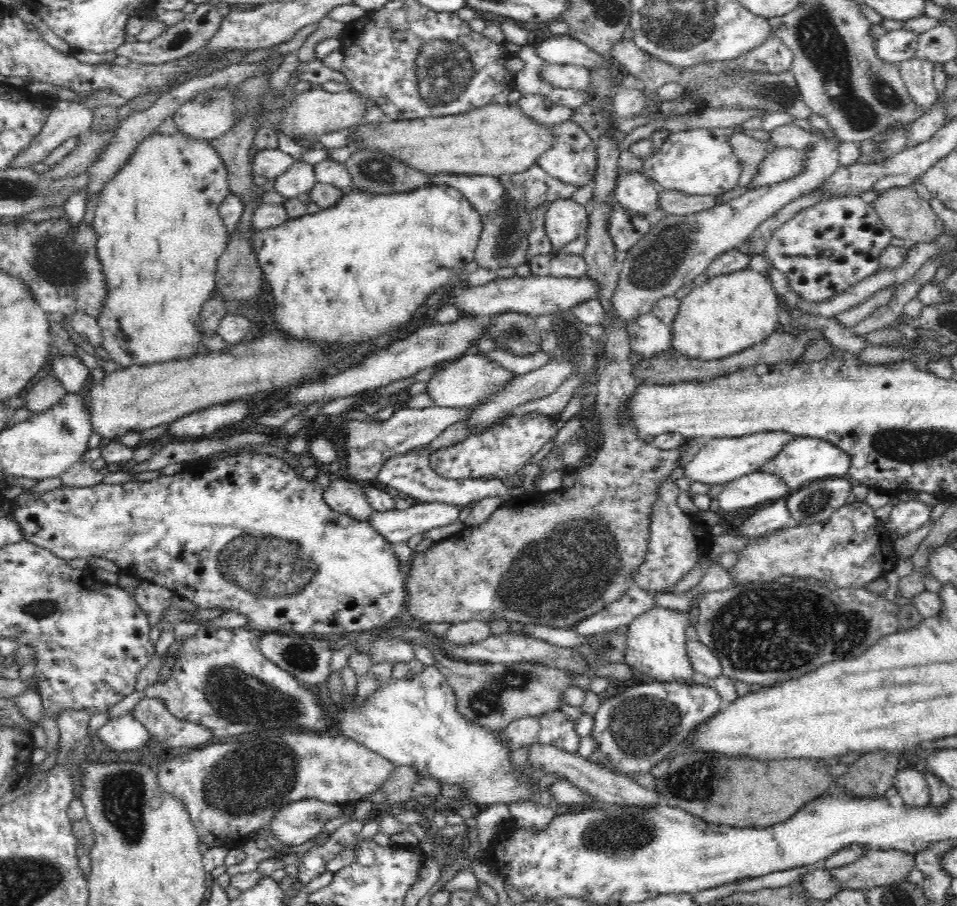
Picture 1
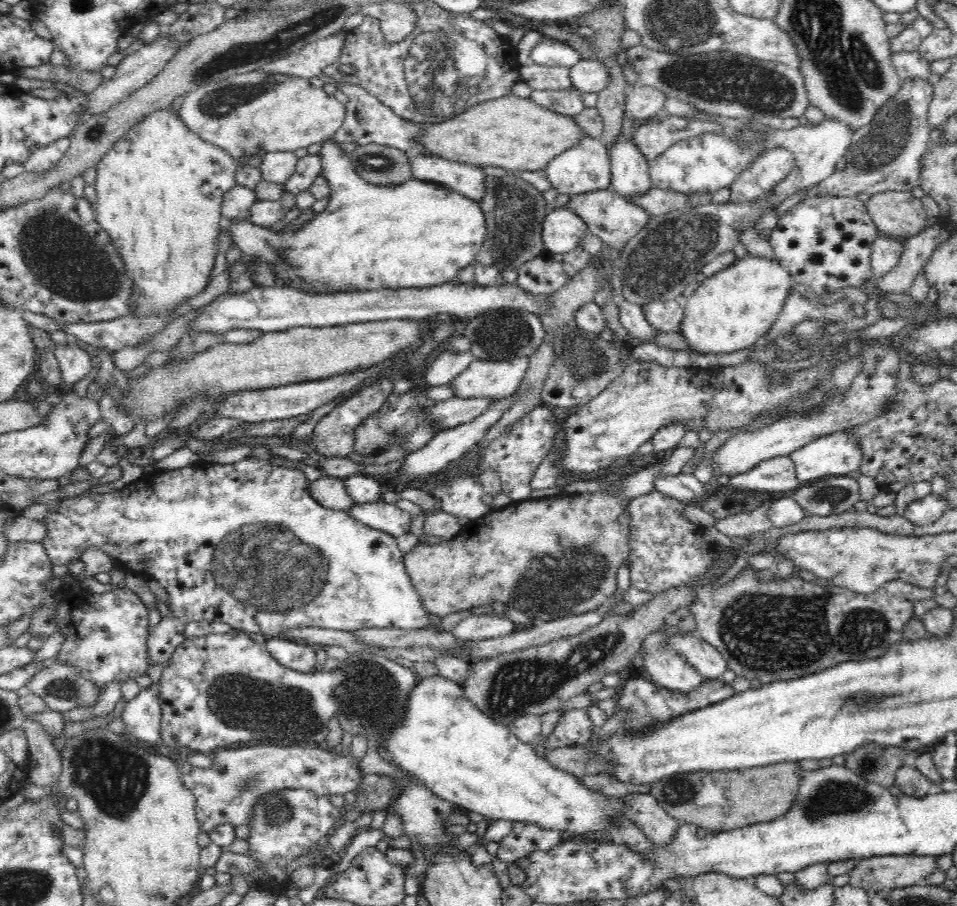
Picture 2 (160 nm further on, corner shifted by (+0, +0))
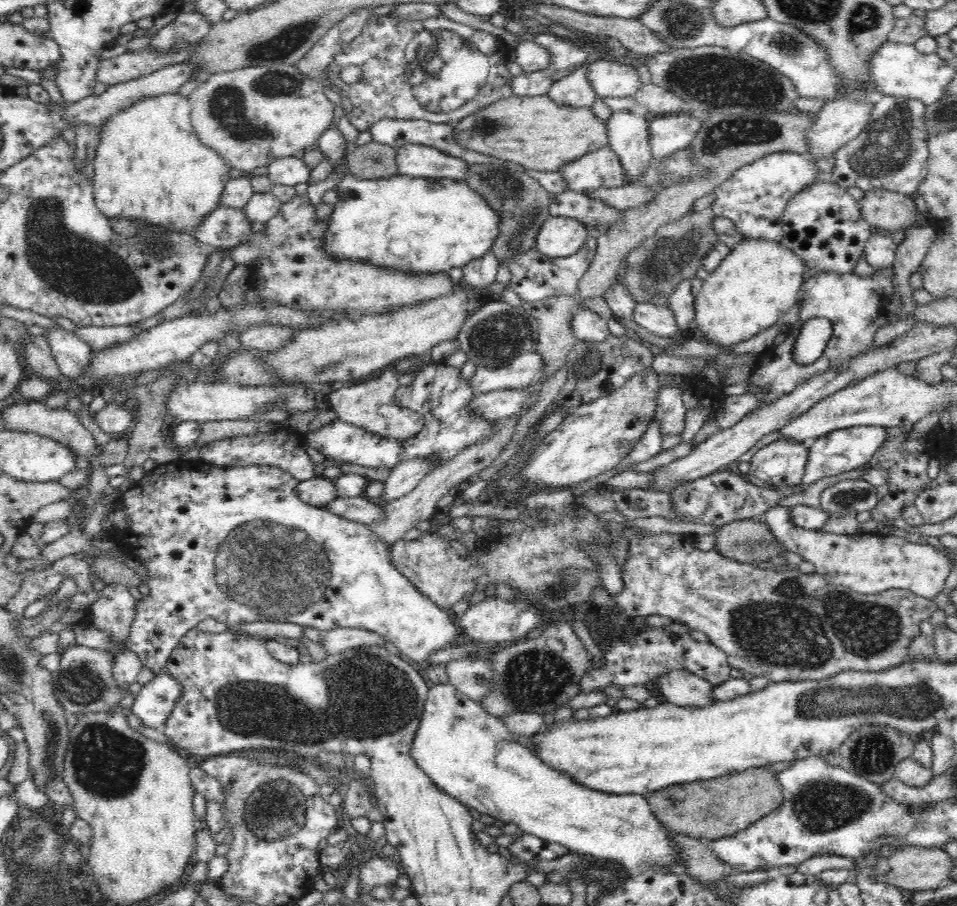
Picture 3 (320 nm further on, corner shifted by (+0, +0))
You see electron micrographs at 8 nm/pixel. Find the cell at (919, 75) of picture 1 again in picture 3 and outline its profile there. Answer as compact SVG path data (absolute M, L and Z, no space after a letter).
M883 96L882 100L874 106L872 116L870 116L864 130L833 154L835 165L831 180L846 188L846 190L852 186L858 186L863 191L881 188L907 195L917 192L919 184L926 178L929 163L929 148L927 145L929 134L923 119L925 108L926 104L916 98Z

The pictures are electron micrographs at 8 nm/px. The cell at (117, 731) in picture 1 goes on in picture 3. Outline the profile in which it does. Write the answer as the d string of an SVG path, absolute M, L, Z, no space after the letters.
M168 671L159 672L142 686L139 695L134 698L131 712L148 728L163 728L180 696L180 681Z

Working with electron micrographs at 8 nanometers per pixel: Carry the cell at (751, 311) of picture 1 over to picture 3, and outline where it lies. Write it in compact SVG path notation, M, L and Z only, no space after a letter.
M761 238L739 240L722 264L703 280L703 288L695 299L695 320L702 333L709 339L707 342L729 349L732 344L750 340L752 336L775 326L780 316L798 303L806 271L804 261L780 241Z

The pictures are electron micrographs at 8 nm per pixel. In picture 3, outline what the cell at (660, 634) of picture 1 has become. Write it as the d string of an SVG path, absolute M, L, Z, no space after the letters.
M688 670L682 673L671 671L656 680L660 684L662 696L668 703L702 708L716 701L712 700L713 684L706 679L696 677Z

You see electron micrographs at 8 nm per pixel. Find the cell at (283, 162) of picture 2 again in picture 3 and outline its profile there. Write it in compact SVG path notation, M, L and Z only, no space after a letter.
M288 156L275 159L268 166L268 178L274 184L298 186L310 181L310 167L303 158Z

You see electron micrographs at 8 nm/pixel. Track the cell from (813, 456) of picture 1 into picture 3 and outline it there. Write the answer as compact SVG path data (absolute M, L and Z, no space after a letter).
M879 426L844 427L820 436L808 448L808 462L804 468L801 486L807 487L820 478L865 467L878 452L878 448L884 444L884 440L886 440L886 429Z

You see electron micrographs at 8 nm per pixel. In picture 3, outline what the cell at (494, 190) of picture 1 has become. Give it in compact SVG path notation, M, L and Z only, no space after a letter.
M422 144L400 145L396 153L398 174L426 179L465 181L469 163L438 148Z

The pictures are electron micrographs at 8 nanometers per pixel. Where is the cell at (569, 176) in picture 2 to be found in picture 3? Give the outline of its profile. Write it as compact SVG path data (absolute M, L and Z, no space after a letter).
M609 145L564 164L560 170L568 190L577 193L602 187L620 188L627 184L620 157Z

